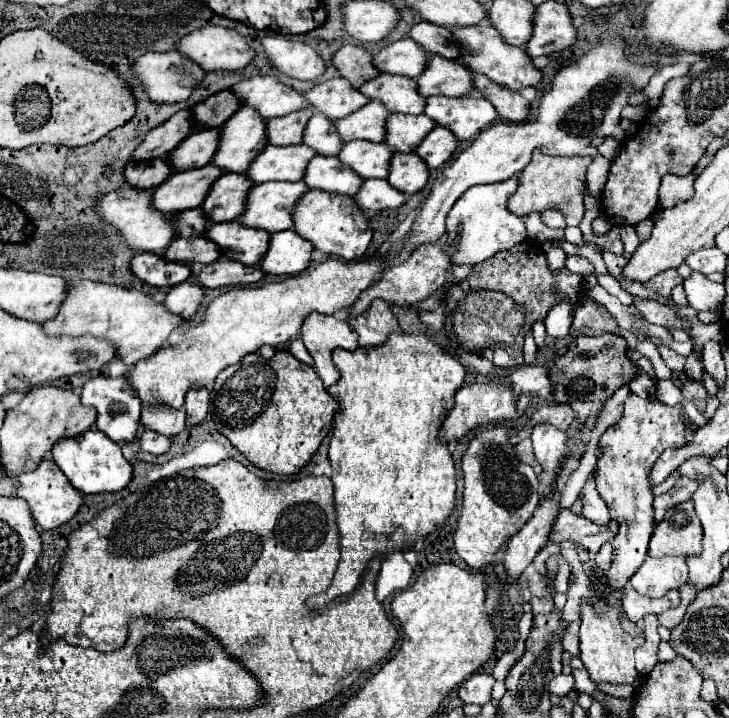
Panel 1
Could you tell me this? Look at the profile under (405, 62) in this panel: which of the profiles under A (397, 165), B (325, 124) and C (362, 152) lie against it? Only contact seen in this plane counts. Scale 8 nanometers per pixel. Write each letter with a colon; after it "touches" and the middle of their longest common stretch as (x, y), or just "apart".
A: apart
B: apart
C: apart

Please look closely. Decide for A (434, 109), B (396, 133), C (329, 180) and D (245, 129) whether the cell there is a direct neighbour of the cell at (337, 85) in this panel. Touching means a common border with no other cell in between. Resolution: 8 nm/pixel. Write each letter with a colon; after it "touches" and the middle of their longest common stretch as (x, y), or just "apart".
A: apart
B: apart
C: apart
D: apart

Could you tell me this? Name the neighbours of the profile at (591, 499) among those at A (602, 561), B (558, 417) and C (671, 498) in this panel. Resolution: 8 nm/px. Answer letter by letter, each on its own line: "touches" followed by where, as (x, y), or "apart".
A: apart
B: apart
C: apart

